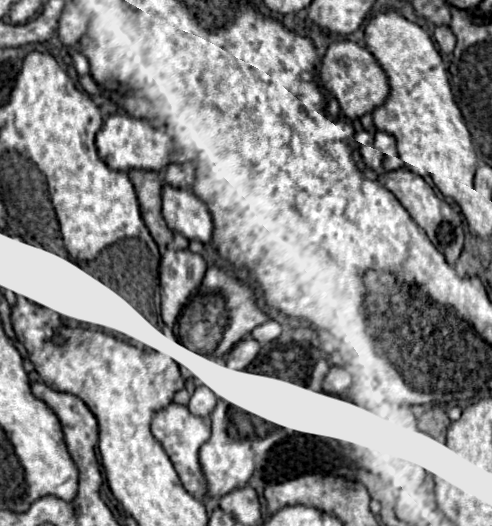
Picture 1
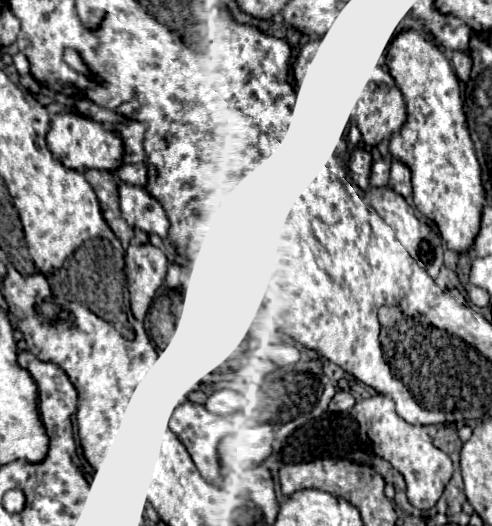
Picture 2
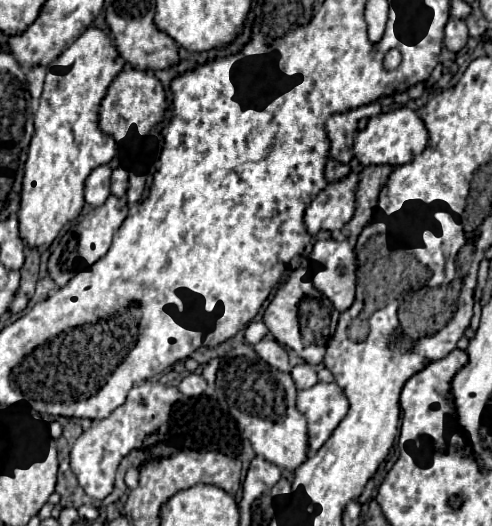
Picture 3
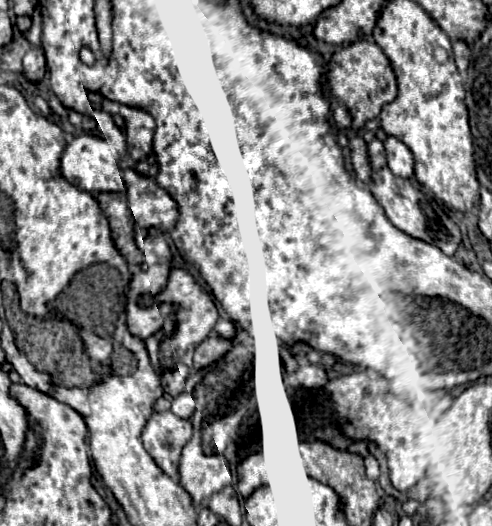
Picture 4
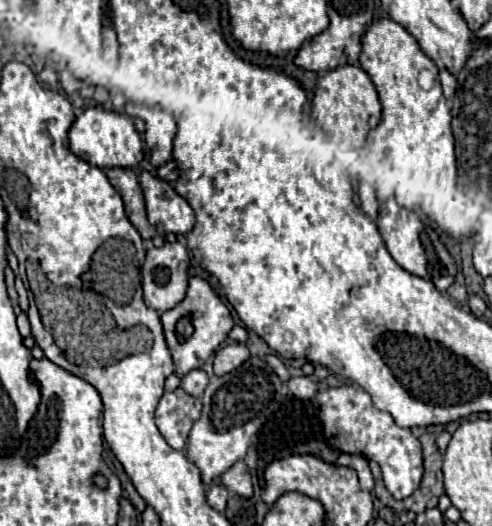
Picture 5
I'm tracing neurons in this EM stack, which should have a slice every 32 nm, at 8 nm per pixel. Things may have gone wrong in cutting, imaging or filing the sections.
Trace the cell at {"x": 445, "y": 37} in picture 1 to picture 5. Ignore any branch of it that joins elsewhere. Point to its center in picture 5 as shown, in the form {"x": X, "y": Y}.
{"x": 449, "y": 84}

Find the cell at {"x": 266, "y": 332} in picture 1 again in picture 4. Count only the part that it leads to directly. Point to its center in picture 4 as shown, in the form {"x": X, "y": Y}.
{"x": 225, "y": 327}

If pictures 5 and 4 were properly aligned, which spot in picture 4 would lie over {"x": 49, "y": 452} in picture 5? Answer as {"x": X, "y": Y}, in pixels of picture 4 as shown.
{"x": 39, "y": 476}

